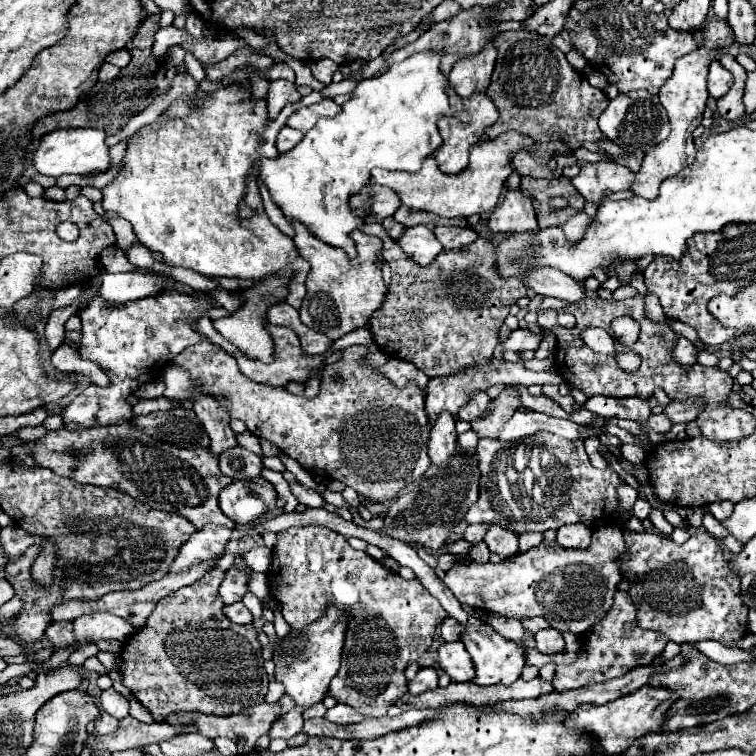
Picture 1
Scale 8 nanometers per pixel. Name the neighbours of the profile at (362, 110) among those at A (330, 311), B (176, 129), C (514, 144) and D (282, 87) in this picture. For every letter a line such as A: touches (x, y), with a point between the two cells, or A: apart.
A: touches (330, 244)
B: touches (260, 163)
C: touches (398, 170)
D: apart

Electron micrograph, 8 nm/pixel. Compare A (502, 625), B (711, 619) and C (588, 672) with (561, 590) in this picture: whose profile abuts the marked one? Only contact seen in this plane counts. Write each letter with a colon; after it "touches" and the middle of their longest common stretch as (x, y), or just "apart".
A: touches (503, 616)
B: touches (622, 556)
C: touches (604, 616)

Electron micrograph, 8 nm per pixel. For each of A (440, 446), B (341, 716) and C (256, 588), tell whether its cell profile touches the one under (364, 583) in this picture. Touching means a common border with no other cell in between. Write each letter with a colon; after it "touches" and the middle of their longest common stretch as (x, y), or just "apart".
A: apart
B: touches (353, 708)
C: touches (268, 583)

